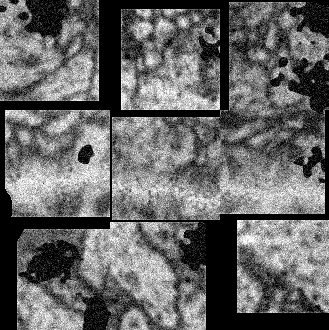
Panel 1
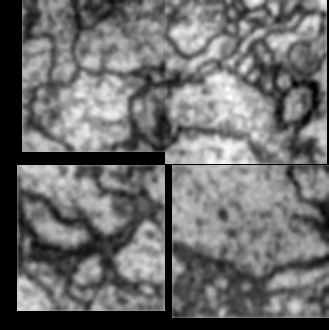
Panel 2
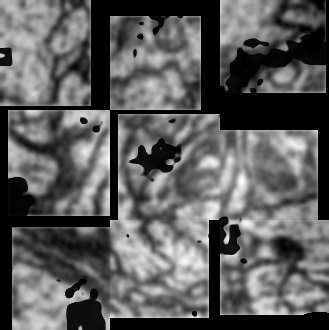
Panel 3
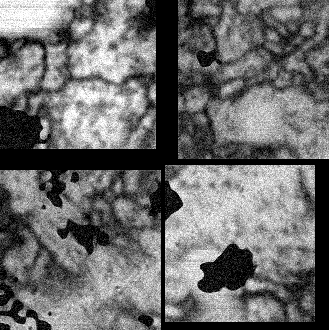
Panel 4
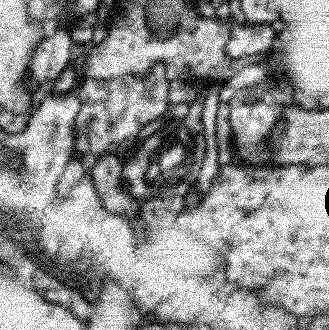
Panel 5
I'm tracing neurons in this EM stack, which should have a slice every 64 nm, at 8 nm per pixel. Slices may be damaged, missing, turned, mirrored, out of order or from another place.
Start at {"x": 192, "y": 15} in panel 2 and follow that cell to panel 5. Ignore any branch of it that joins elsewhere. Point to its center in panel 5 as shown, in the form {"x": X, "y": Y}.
{"x": 248, "y": 39}

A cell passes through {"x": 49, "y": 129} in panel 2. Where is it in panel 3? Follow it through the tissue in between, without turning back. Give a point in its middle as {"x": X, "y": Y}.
{"x": 132, "y": 105}

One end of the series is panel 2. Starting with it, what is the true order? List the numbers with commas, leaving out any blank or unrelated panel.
2, 4, 1, 5, 3

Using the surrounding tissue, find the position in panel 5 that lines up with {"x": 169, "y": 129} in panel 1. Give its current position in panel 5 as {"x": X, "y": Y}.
{"x": 135, "y": 90}

